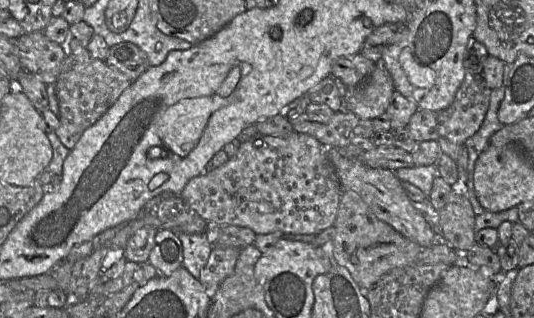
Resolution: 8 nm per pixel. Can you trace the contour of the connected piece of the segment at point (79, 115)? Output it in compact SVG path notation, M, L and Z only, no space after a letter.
M86 48L68 51L54 83L59 102L60 121L55 133L65 147L73 149L84 131L116 102L130 83L127 76L106 62L93 58Z

